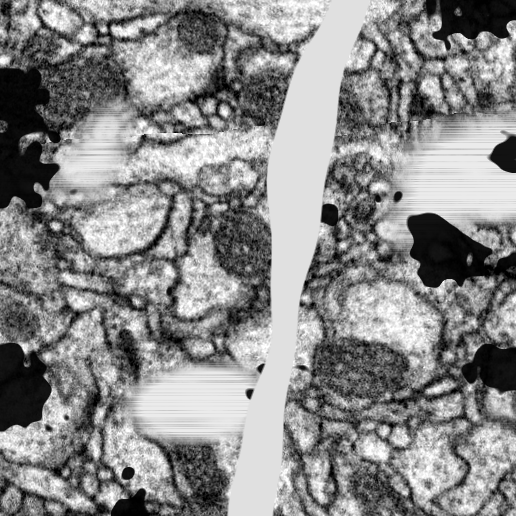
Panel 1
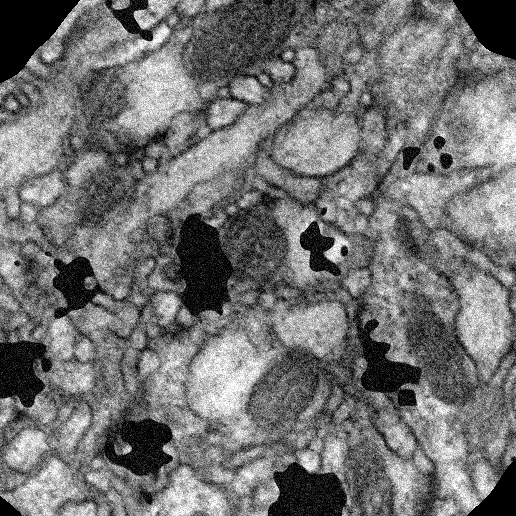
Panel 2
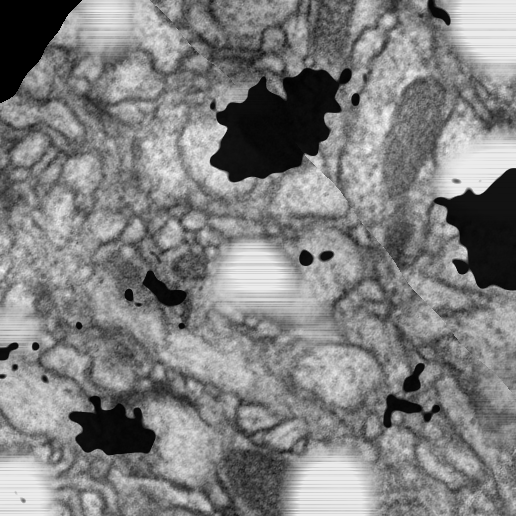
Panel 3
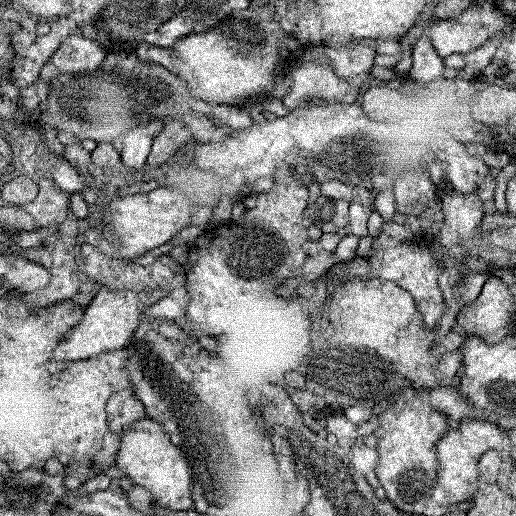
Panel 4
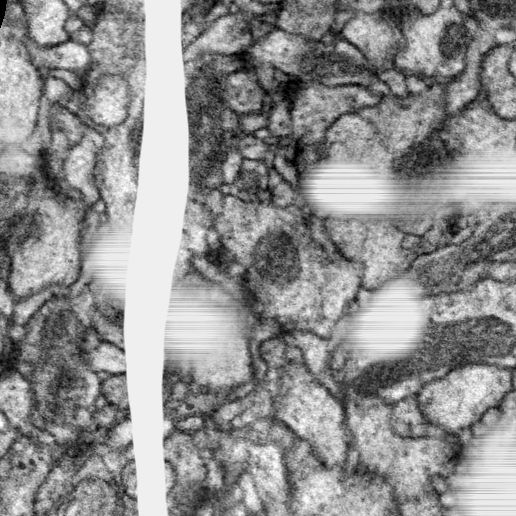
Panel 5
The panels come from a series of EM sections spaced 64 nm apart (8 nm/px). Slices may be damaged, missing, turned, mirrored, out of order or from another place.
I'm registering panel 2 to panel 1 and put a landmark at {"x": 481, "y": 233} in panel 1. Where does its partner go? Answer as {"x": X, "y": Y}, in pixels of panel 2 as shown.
{"x": 106, "y": 381}

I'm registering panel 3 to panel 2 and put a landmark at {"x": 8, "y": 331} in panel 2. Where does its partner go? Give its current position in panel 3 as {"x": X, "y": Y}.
{"x": 13, "y": 228}

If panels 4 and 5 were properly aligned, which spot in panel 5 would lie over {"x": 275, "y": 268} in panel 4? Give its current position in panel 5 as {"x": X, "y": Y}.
{"x": 293, "y": 242}

